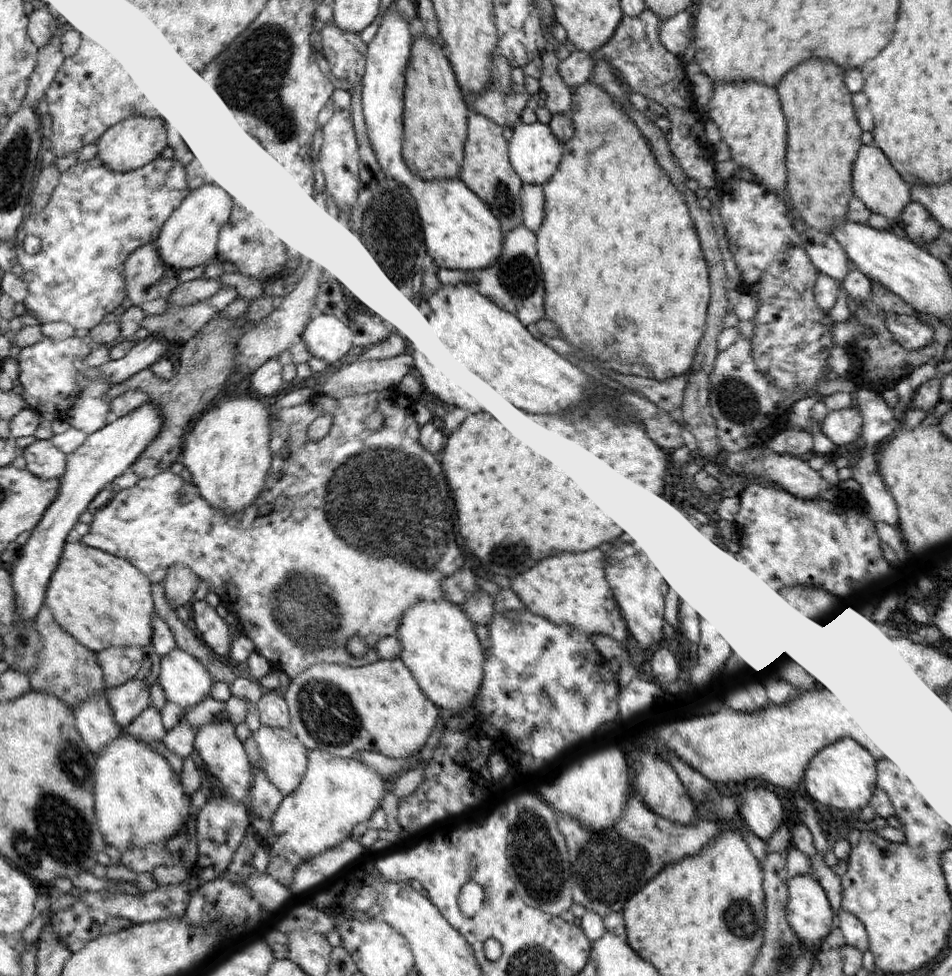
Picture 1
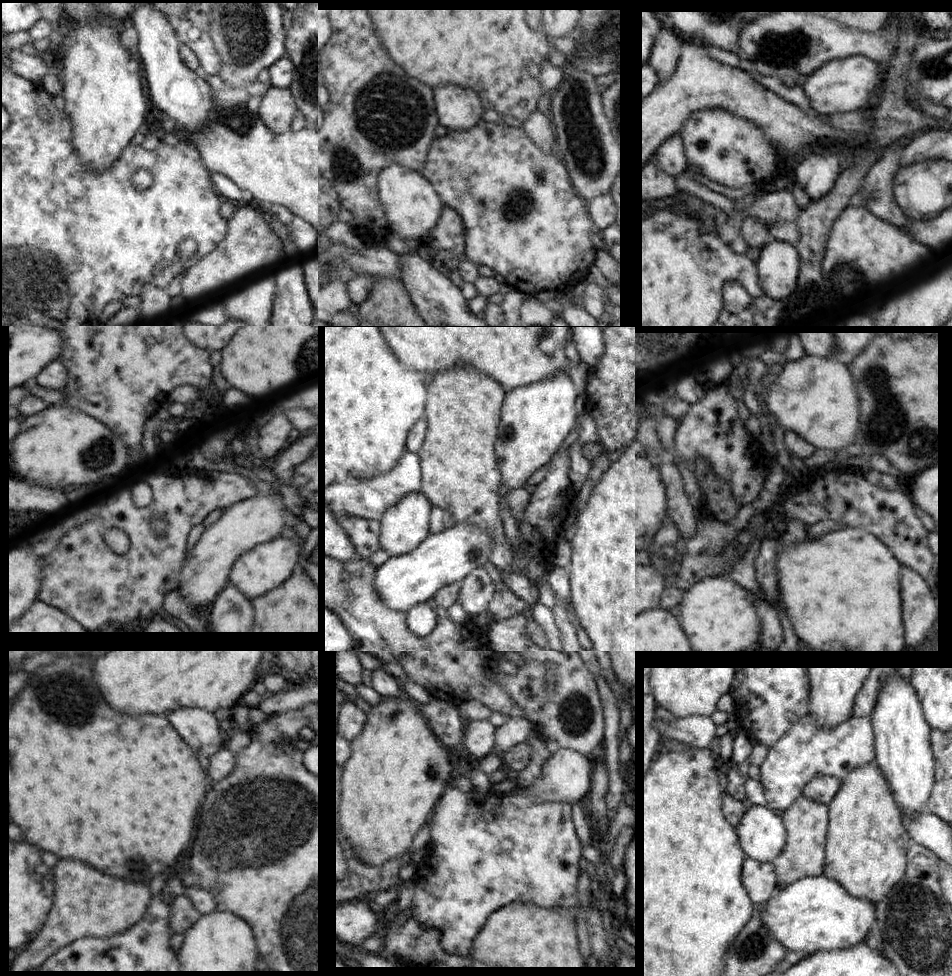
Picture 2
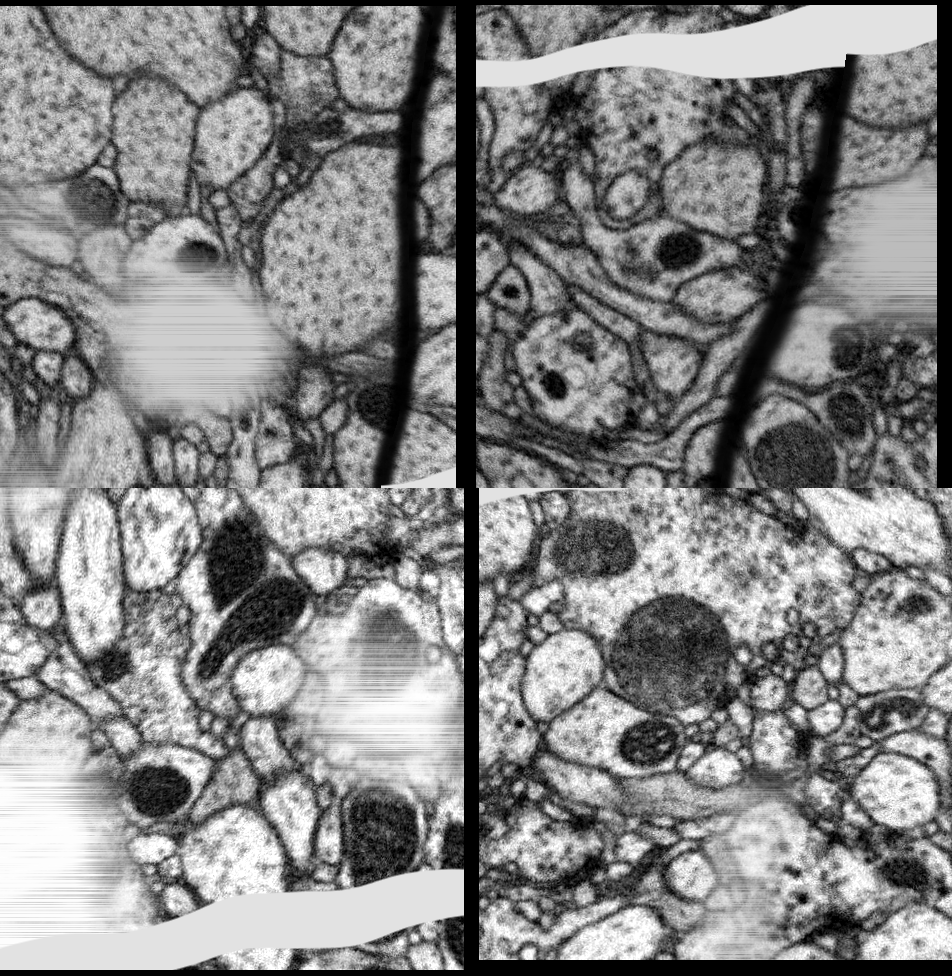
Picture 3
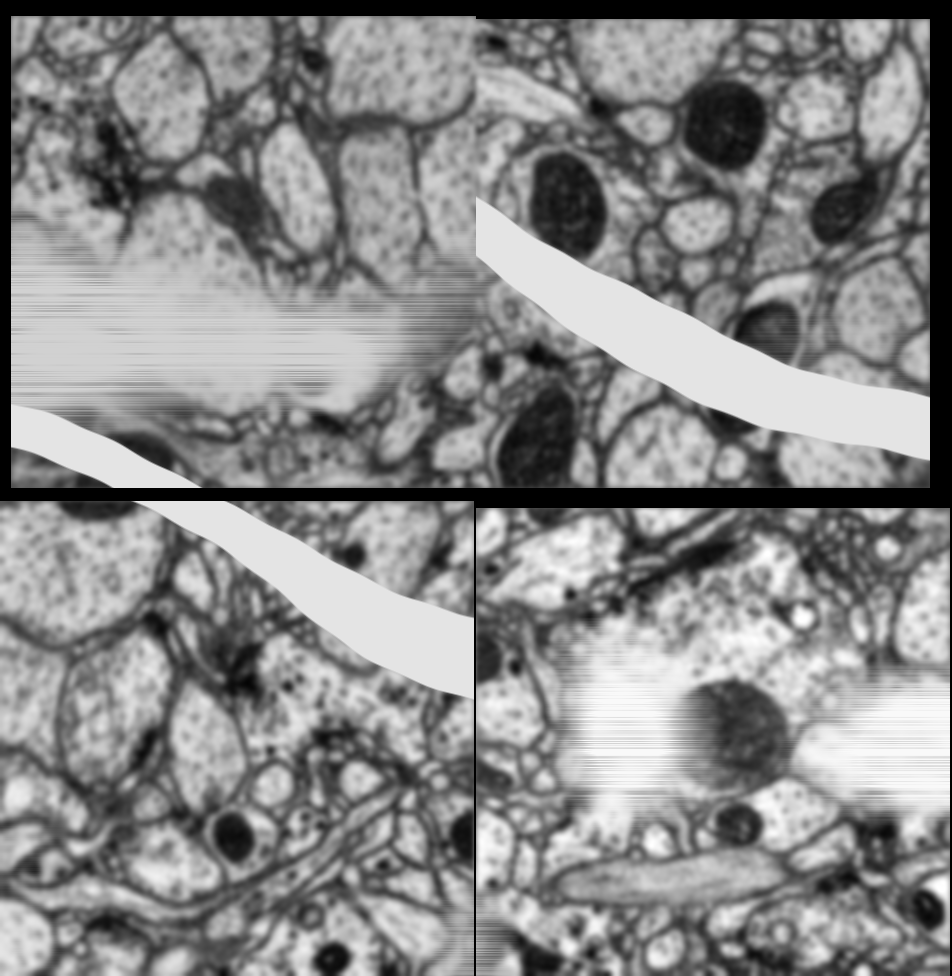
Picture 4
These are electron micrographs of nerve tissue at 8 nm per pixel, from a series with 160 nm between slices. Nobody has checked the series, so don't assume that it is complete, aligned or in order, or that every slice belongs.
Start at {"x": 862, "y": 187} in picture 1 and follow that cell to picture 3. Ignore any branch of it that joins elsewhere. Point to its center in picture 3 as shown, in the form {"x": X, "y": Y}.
{"x": 100, "y": 252}

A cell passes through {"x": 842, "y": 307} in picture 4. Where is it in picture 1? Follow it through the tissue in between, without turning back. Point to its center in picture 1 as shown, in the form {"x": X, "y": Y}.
{"x": 436, "y": 108}

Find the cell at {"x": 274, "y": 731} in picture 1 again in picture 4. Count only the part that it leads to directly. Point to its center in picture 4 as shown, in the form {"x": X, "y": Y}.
{"x": 659, "y": 844}

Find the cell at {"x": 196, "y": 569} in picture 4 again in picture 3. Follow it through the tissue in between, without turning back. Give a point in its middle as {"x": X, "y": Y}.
{"x": 281, "y": 487}

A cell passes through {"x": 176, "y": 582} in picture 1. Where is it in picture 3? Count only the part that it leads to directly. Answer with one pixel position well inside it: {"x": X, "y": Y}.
{"x": 809, "y": 690}

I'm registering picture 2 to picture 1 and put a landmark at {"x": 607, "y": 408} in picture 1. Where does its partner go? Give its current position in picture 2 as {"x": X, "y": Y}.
{"x": 42, "y": 716}

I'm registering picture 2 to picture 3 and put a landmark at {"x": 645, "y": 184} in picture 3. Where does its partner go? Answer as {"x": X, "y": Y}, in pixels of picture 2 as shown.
{"x": 486, "y": 926}

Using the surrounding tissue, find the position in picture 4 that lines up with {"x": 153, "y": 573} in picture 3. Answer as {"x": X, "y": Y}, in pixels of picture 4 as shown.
{"x": 824, "y": 141}

